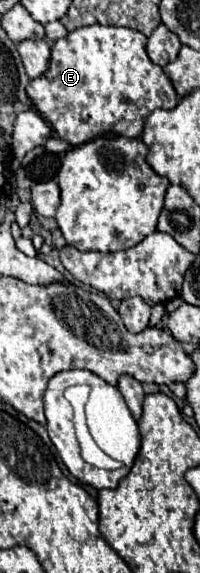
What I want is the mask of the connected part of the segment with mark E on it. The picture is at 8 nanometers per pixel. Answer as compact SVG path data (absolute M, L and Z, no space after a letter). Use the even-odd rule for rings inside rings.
M89 25L75 29L51 45L49 69L29 81L27 95L57 137L71 147L107 133L139 137L143 121L153 109L177 105L171 81L159 65L151 63L145 45L147 37L127 27Z

